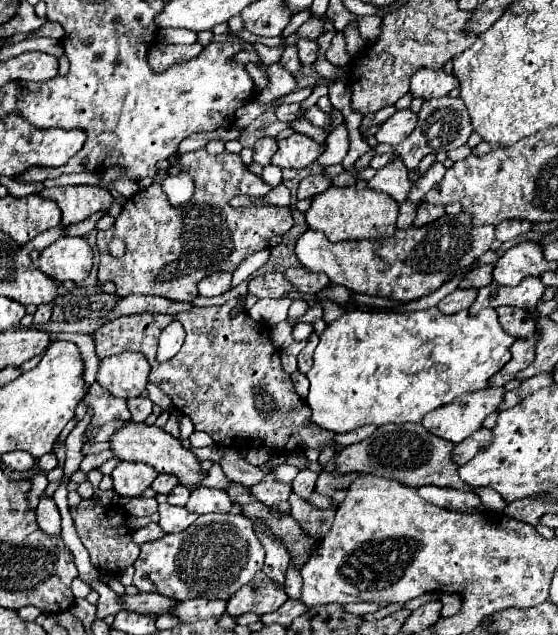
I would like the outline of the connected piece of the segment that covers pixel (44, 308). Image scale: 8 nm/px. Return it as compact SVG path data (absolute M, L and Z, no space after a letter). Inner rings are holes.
M41 304L41 306L37 306L33 322L35 324L47 324L49 318L51 318L51 308L53 308L53 304Z

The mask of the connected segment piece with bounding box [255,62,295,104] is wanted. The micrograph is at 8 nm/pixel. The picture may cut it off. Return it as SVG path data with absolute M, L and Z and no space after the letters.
M281 62L271 64L271 66L267 68L267 74L269 74L269 86L267 86L265 90L261 90L261 92L257 94L257 98L255 98L259 104L269 104L269 102L273 102L275 98L293 92L293 88L295 88L295 78L293 78L292 74L289 74L287 68L281 66Z

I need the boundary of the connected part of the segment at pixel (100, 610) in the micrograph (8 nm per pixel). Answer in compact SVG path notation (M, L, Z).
M93 580L91 582L91 588L95 592L99 592L99 602L97 602L97 618L105 618L107 614L117 614L123 610L121 602L119 602L119 596L107 588L107 584L99 582L99 580Z

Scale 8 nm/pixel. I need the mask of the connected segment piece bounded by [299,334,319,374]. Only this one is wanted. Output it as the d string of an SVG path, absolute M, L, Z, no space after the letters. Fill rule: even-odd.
M311 334L307 346L301 350L301 354L299 354L299 372L301 374L307 374L309 368L311 368L311 364L313 364L313 350L315 350L317 342L319 342L319 336Z

